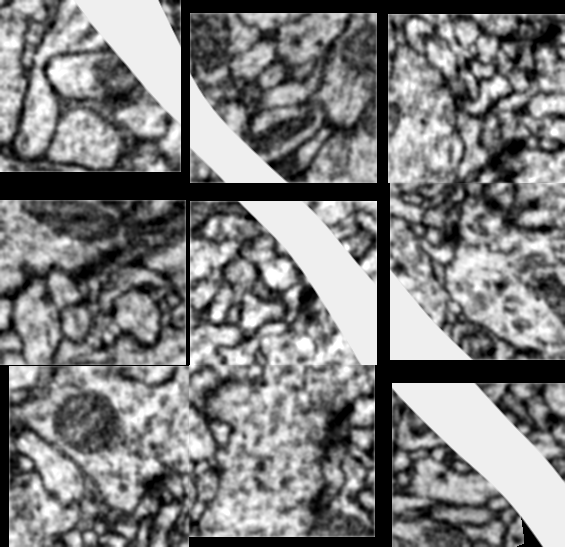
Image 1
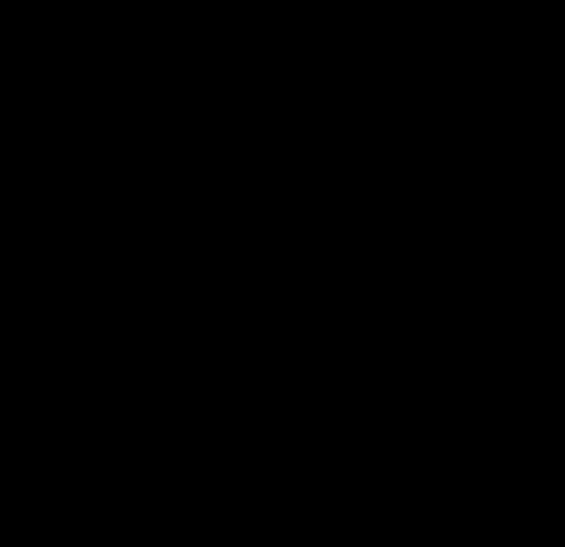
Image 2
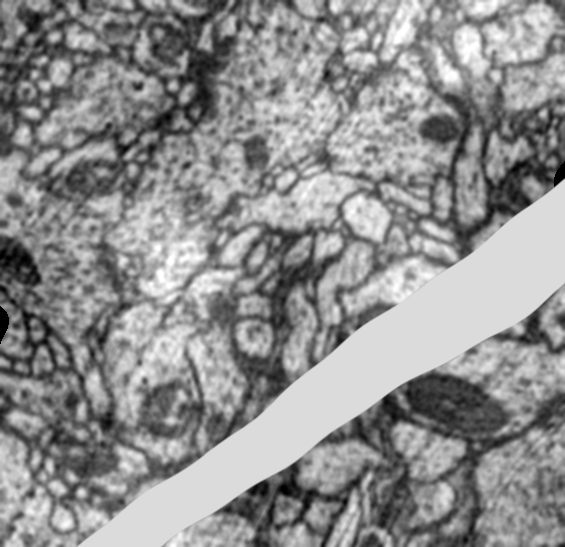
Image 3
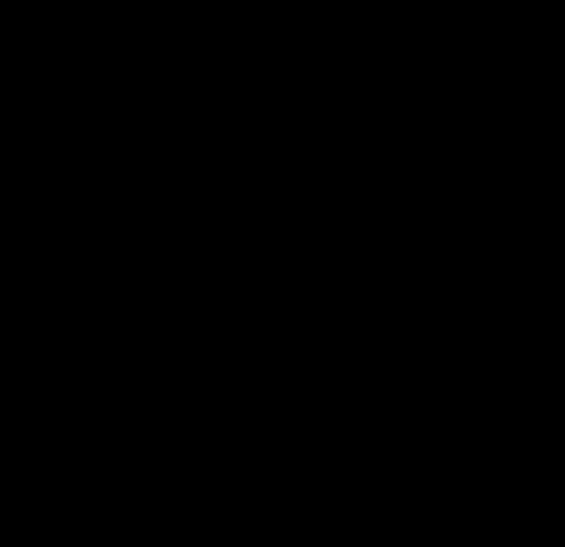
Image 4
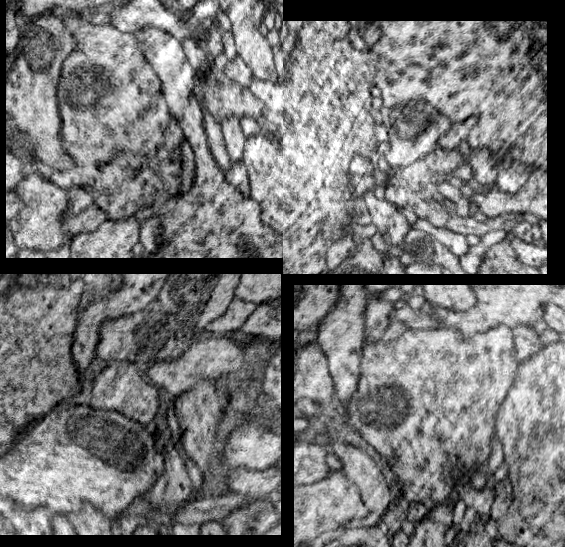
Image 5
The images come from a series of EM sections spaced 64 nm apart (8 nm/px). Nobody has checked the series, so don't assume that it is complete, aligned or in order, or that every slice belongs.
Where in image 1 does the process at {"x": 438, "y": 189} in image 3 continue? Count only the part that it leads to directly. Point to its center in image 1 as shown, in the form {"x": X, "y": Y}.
{"x": 75, "y": 320}

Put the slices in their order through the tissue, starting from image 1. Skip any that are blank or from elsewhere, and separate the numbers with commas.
1, 5, 3

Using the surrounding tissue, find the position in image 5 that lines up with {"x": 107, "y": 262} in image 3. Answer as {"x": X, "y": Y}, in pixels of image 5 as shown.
{"x": 380, "y": 28}

